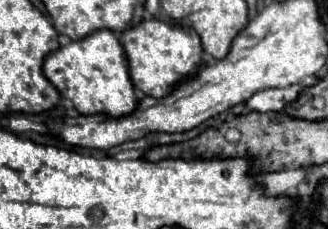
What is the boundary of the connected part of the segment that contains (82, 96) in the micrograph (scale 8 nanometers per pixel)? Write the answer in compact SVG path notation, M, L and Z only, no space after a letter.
M110 29L94 31L52 51L46 55L42 71L58 93L70 99L84 115L132 113L132 105L136 105L136 93L132 89L132 81L128 81L128 65L124 65L124 49L120 49L120 41Z

